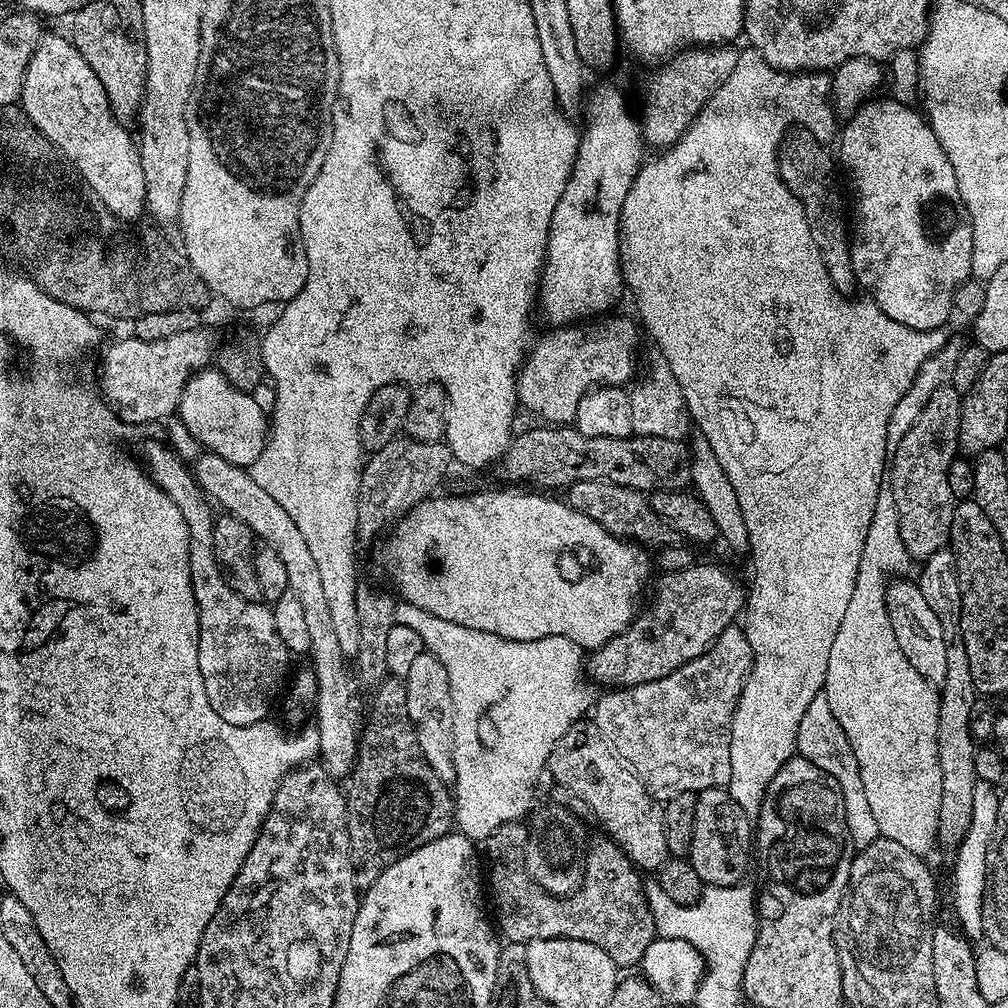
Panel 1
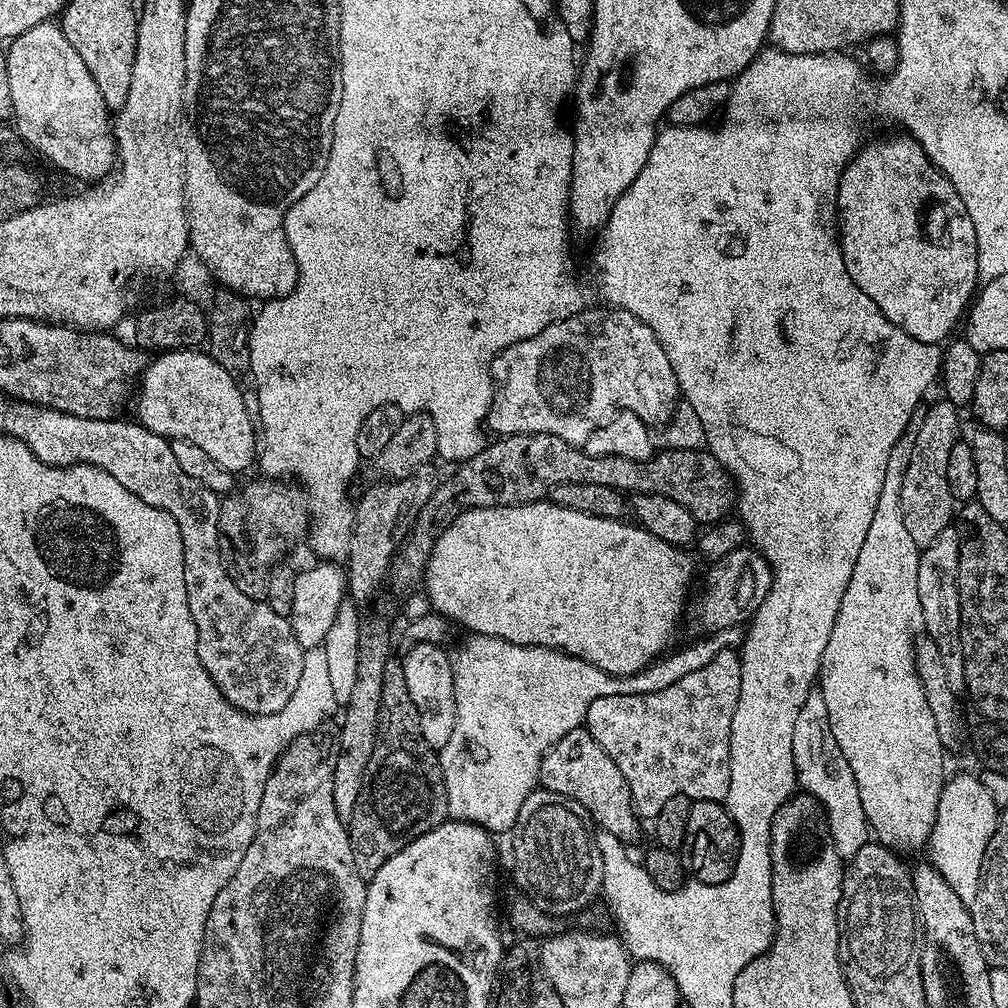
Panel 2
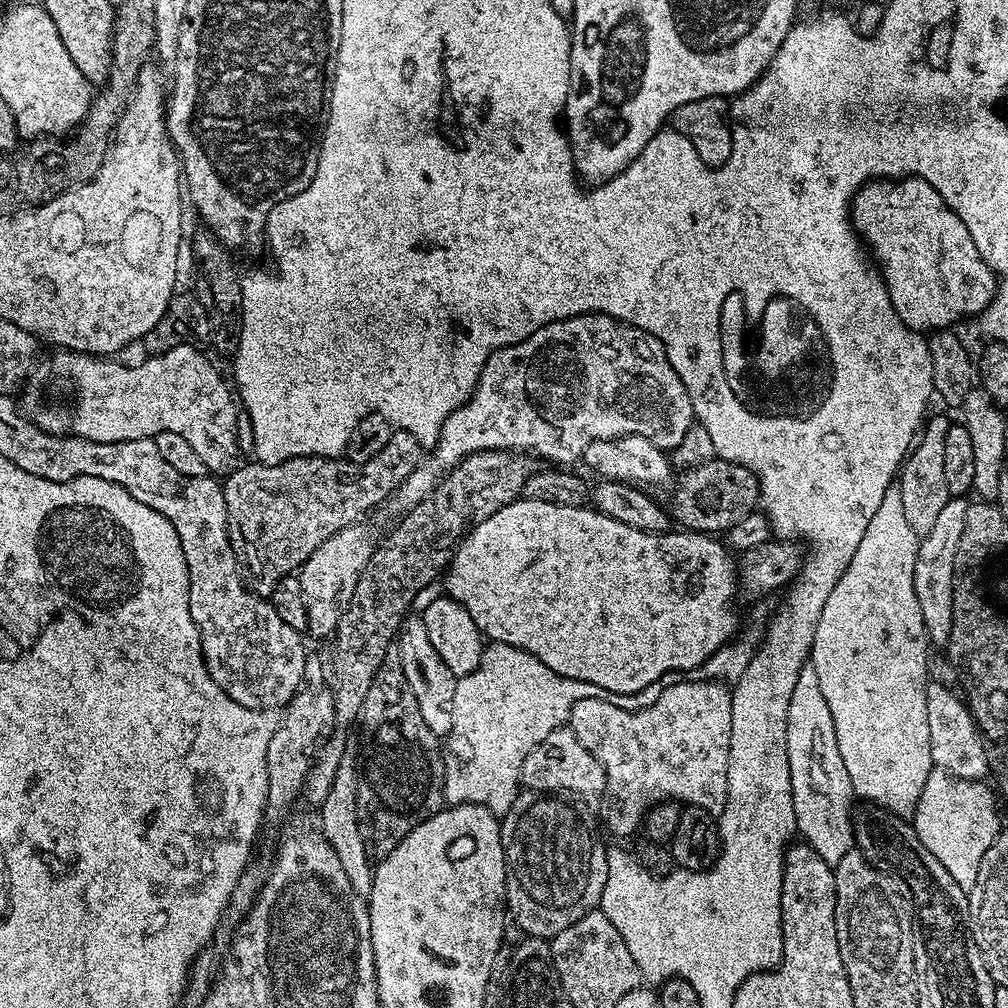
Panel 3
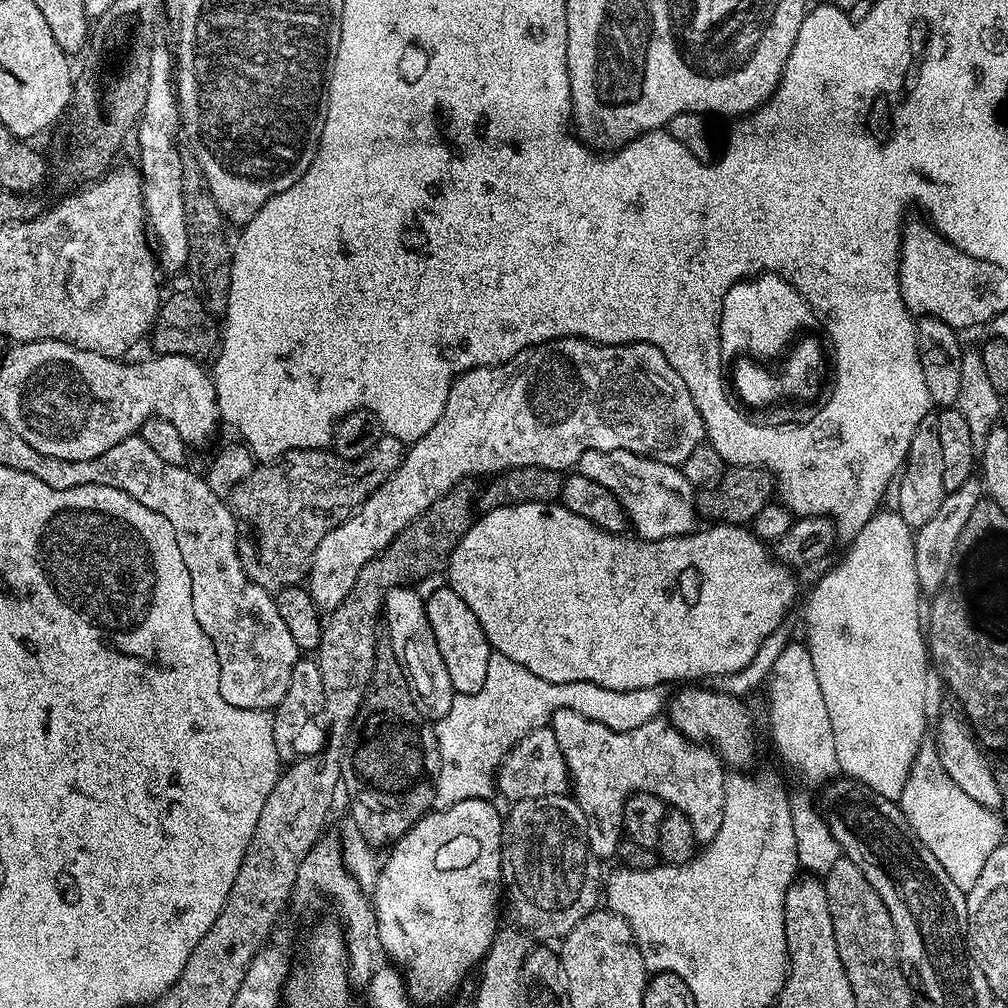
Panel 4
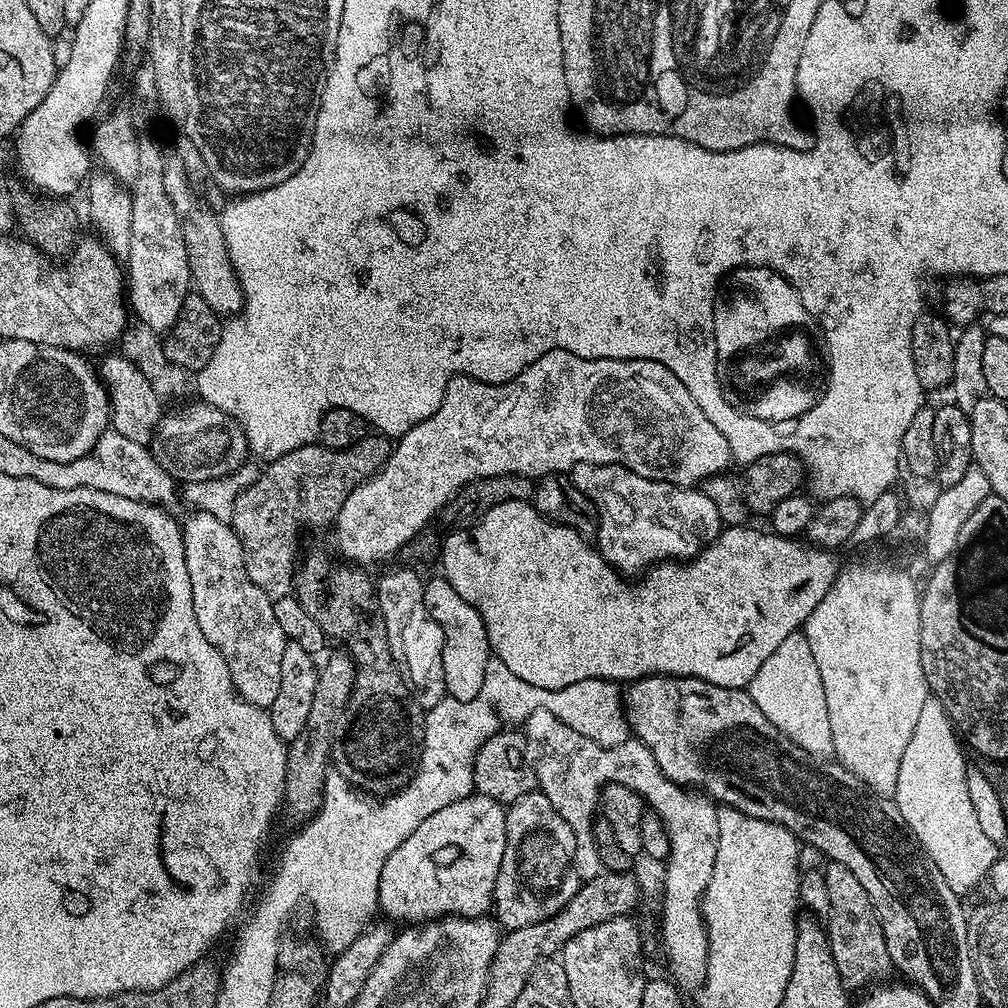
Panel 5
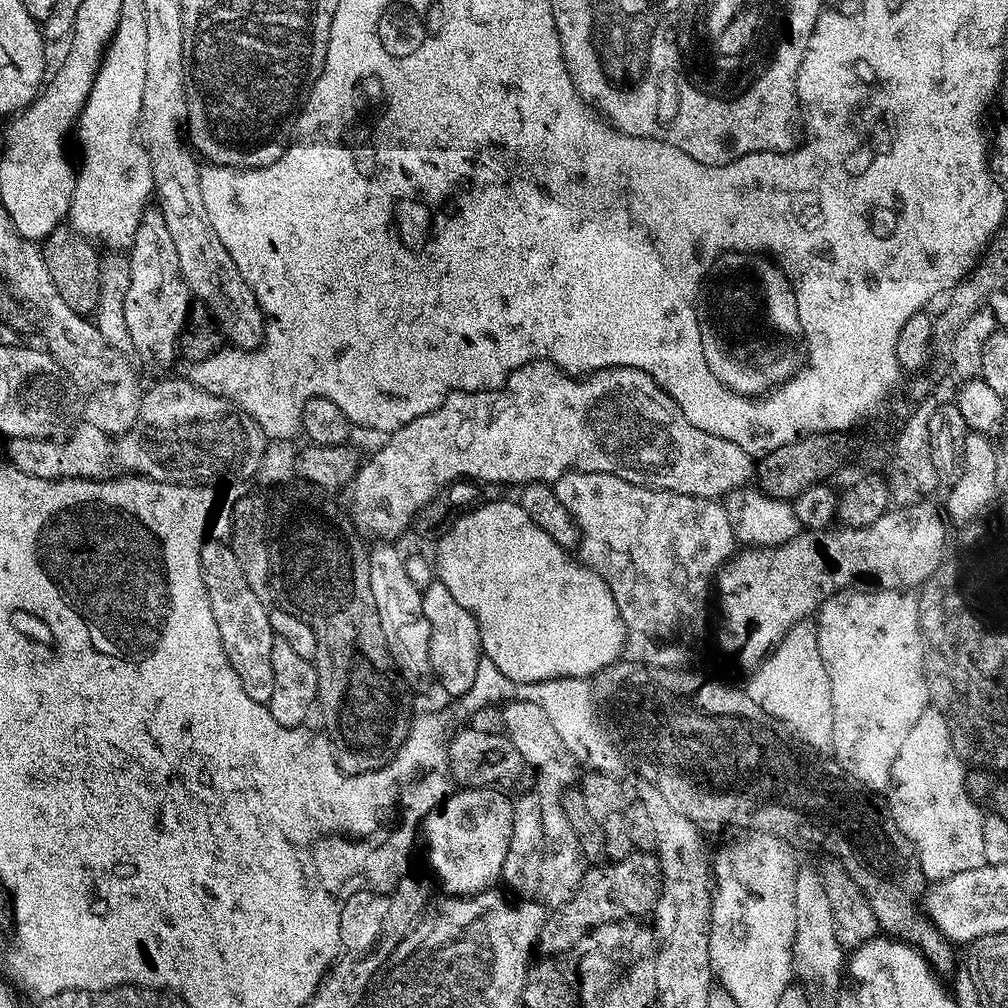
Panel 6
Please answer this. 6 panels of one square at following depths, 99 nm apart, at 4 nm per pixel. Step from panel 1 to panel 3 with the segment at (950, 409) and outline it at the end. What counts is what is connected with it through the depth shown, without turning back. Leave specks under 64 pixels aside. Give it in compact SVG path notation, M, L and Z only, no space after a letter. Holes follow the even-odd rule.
M934 416L923 425L910 455L905 459L898 473L903 513L906 514L906 520L910 522L910 528L919 537L930 534L930 529L934 527L934 522L938 519L938 513L950 499L946 490L946 477L942 474L946 430L950 420L949 417Z

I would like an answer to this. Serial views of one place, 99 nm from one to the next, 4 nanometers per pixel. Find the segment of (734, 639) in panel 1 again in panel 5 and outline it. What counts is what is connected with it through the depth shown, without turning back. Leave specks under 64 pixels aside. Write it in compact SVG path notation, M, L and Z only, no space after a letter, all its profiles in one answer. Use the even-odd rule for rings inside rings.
M548 709L534 710L534 714L530 714L530 718L524 721L522 732L527 743L531 747L533 744L537 754L540 755L537 760L534 760L539 791L543 792L546 798L550 798L550 806L554 806L554 810L558 810L558 814L562 814L562 818L566 818L570 830L574 830L576 844L573 867L581 879L593 880L604 870L599 846L593 836L593 821L600 806L600 791L607 784L630 786L630 790L643 796L647 807L660 817L660 821L664 823L668 831L670 850L672 851L666 861L668 869L664 872L664 914L660 918L660 936L664 939L664 952L668 955L669 966L672 967L671 979L681 989L699 989L708 976L708 931L704 925L700 901L704 899L704 891L710 882L714 862L718 858L717 801L707 794L689 790L687 787L669 780L661 772L654 754L641 740L629 738L622 745L604 748L591 741L590 738L583 737L576 730L572 730Z

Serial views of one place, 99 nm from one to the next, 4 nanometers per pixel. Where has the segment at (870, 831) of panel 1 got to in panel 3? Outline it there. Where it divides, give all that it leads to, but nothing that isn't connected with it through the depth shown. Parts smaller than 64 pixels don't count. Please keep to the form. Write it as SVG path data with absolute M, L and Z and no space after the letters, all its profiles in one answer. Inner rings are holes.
M805 666L798 674L798 686L794 686L794 694L790 698L786 722L786 758L790 762L790 790L794 798L794 818L799 839L809 844L814 854L822 858L822 862L834 866L842 862L842 857L854 848L854 793L850 774L846 774L846 762L842 762L842 754L838 754L834 718L831 717L830 709L822 696L818 675L811 666Z

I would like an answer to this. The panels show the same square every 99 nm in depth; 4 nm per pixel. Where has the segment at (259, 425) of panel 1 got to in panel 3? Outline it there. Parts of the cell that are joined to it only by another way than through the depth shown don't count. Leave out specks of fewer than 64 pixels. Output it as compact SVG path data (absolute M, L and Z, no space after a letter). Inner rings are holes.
M190 344L174 346L174 350L149 355L144 358L148 360L127 368L124 364L115 364L117 361L112 358L56 350L53 356L33 363L19 393L18 407L33 424L52 436L77 436L90 442L122 442L155 438L159 432L178 434L186 438L190 450L202 458L209 473L227 474L237 467L236 455L240 452L240 436L236 433L238 400L229 381L220 377L219 370L200 351L199 347Z

